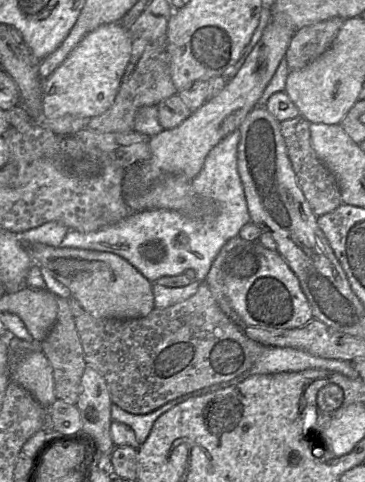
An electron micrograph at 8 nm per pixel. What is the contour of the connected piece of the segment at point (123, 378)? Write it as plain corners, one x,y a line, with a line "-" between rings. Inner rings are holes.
205,281
200,283
198,290
190,298
173,304
167,308
154,308
149,315
137,319
95,318
86,312
75,298
69,297
68,300
77,333
83,347
83,354
86,363
99,371
105,379
112,403
132,414
147,414
184,394
194,392
211,385
228,382
249,370
260,357
260,355
264,352
265,345
250,339
244,332
243,328
235,325
221,310

